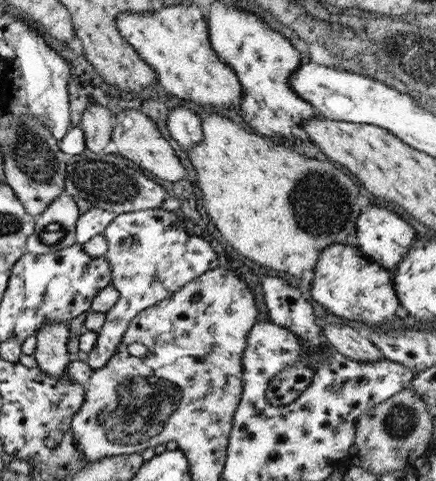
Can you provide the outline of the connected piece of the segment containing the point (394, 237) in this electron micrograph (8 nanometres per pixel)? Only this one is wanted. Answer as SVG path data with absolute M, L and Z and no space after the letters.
M369 204L358 213L353 244L372 262L376 262L384 270L392 272L398 262L402 260L402 256L410 250L410 244L415 237L413 229L397 214L380 205Z

